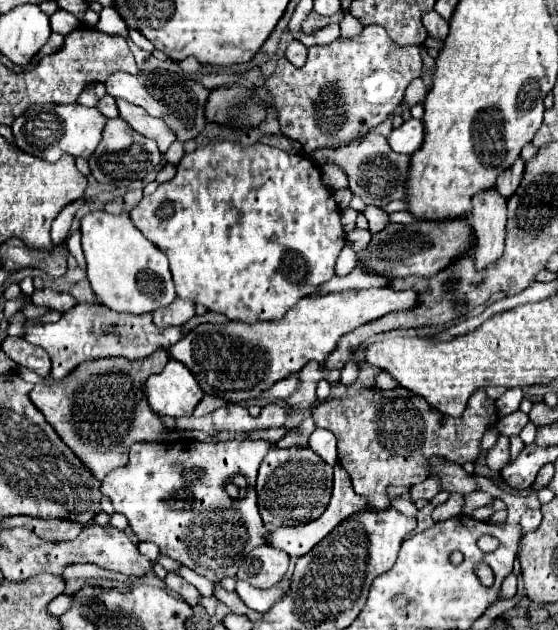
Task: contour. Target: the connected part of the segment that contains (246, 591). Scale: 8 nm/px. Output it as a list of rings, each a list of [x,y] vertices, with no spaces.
[[[236,580],[236,594],[248,608],[252,608],[256,612],[266,612],[274,602],[278,602],[288,592],[288,586],[290,586],[290,580],[286,580],[286,582],[282,580],[280,584],[276,584],[270,590],[260,590],[260,588],[252,588],[248,582]]]

